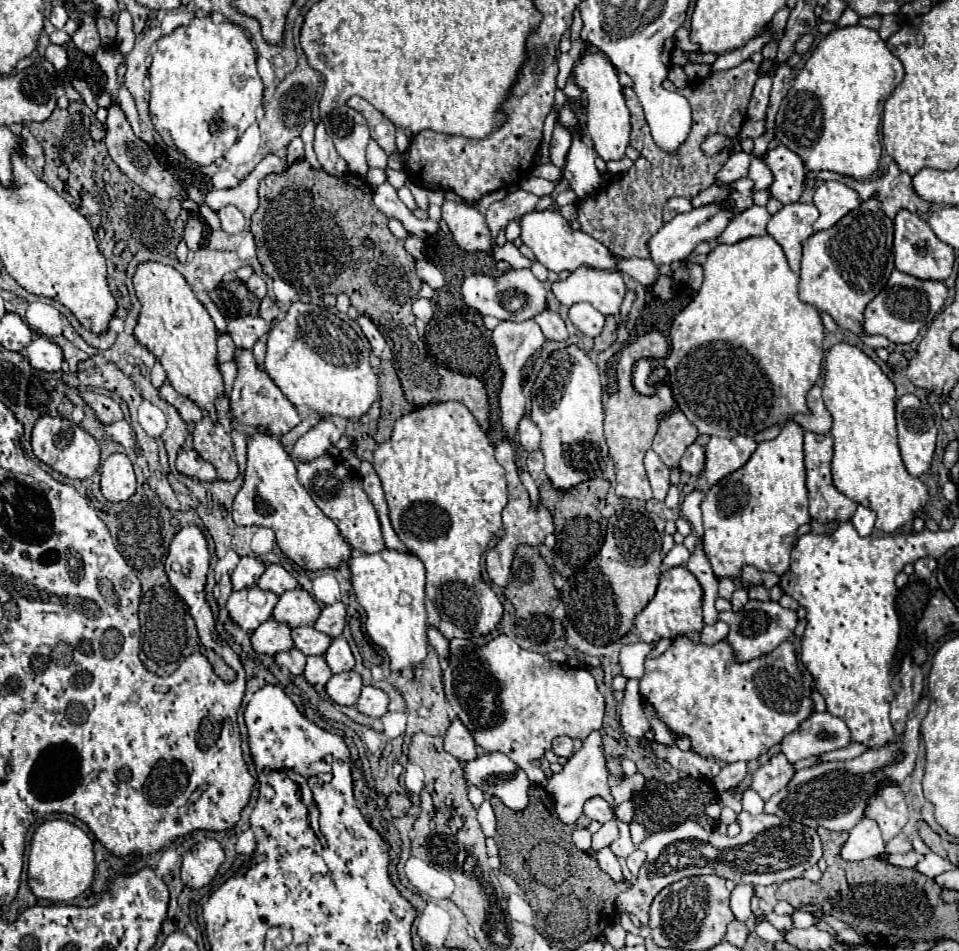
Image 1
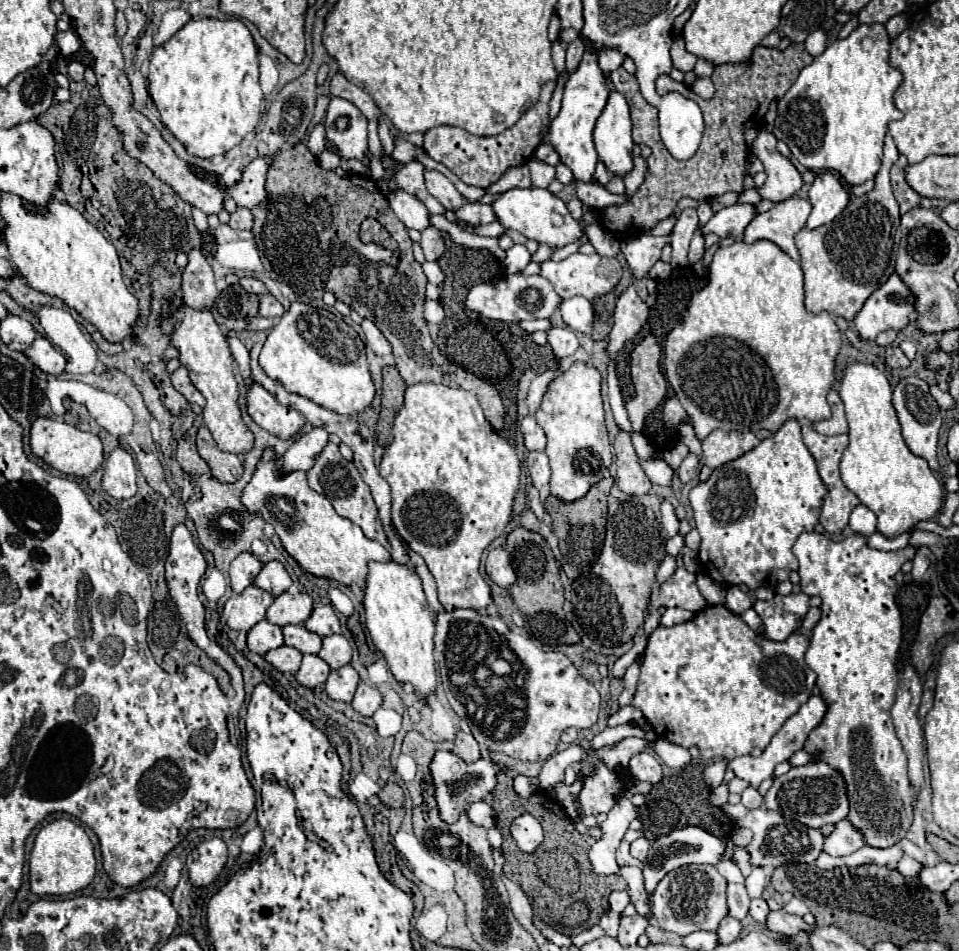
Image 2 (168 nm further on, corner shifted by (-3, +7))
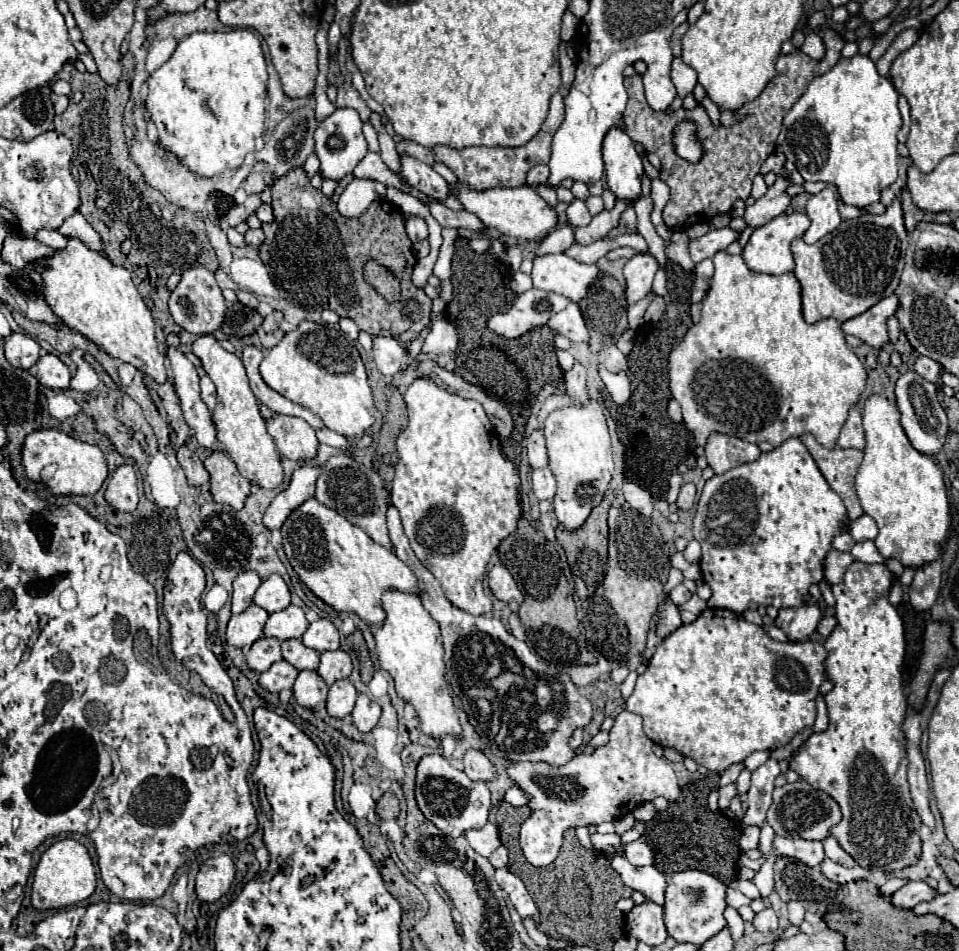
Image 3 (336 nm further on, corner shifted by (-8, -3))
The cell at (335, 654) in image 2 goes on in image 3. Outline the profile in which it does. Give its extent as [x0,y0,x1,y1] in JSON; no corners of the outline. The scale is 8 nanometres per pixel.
[317,649,353,685]

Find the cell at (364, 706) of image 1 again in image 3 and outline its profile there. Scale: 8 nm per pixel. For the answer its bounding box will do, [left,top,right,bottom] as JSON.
[351,695,381,733]

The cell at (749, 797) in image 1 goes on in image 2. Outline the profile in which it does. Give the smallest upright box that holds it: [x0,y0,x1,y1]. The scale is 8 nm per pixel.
[742,787,764,809]

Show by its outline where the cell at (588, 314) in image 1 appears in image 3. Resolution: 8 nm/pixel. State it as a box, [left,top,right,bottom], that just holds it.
[547,303,589,343]

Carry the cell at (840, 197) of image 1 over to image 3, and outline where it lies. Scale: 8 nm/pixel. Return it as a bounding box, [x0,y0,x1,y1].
[803,185,841,245]

